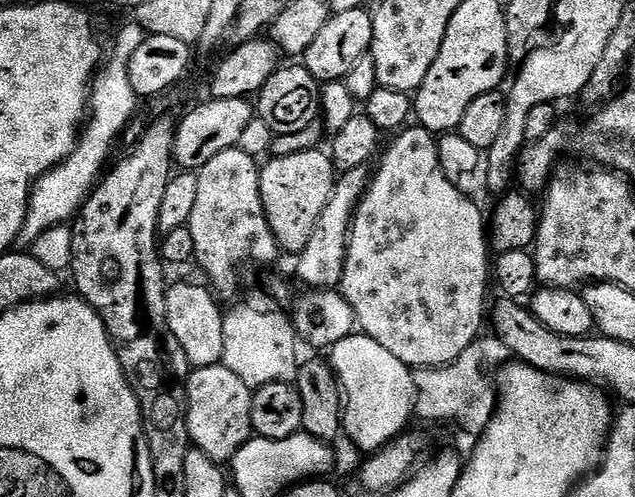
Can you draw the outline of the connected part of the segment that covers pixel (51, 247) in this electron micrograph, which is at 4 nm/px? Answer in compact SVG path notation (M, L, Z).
M129 23L121 27L116 46L112 49L112 58L103 62L102 72L95 78L90 90L90 112L80 130L76 150L62 165L55 165L50 172L37 177L32 194L28 197L28 214L18 238L19 244L30 247L32 257L38 259L42 267L50 267L50 271L57 275L63 274L63 269L65 272L72 268L74 239L69 222L79 214L80 208L96 188L98 178L106 167L104 163L112 151L112 144L119 139L120 132L131 123L136 113L138 98L130 83L128 64L130 55L138 51L145 36L144 29L138 24Z

